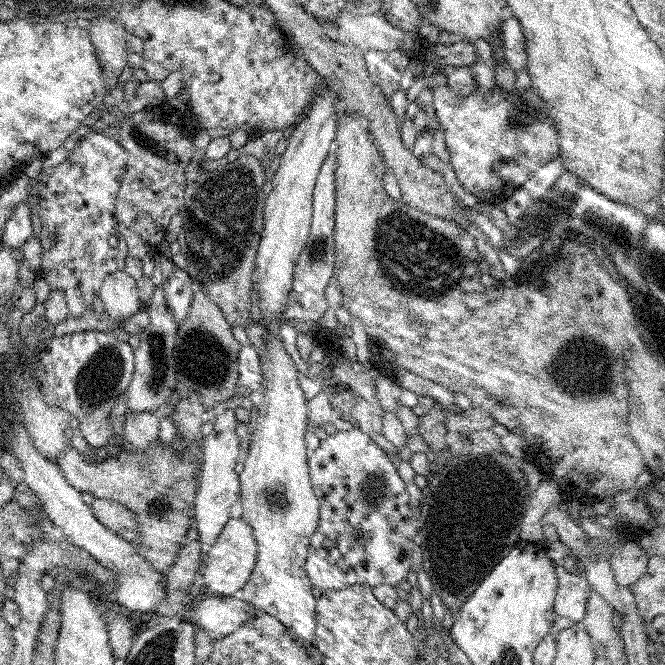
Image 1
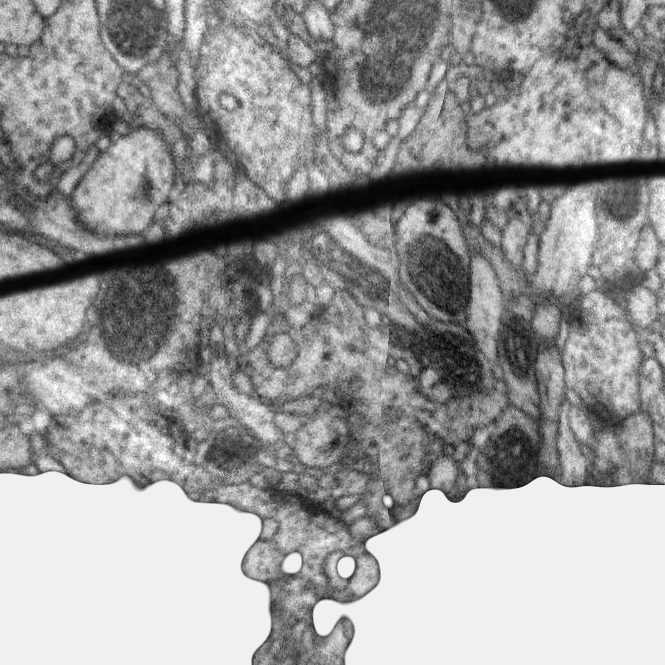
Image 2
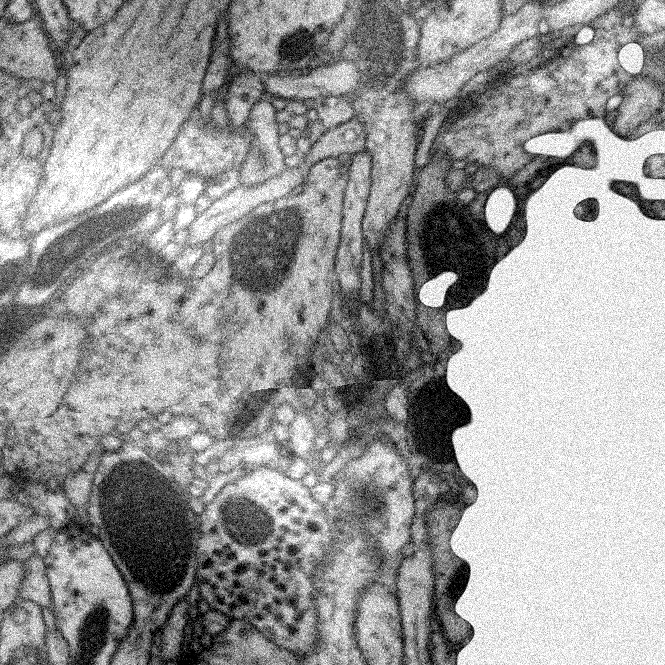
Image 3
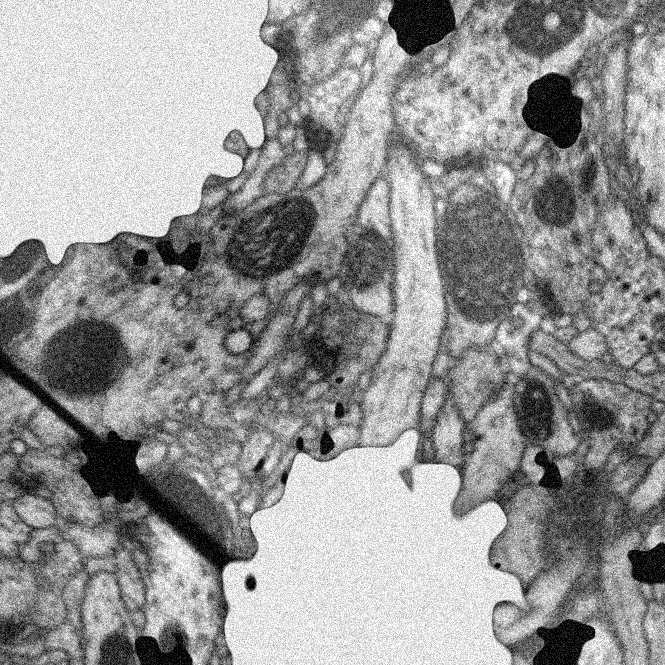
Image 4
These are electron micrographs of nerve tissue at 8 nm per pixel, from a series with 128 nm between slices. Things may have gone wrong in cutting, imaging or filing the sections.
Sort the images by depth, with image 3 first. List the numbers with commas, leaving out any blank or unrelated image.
3, 1, 4, 2

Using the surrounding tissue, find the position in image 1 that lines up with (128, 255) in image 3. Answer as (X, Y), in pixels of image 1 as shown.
(559, 253)

